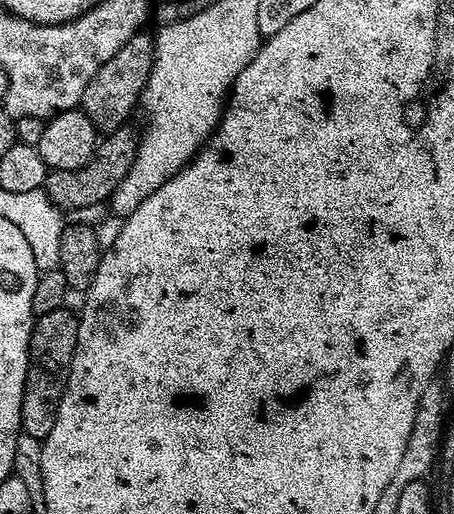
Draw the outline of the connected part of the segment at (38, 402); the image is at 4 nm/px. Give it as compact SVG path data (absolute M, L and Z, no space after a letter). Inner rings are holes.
M65 306L35 317L28 343L28 373L22 394L20 430L41 442L48 437L50 430L54 430L54 418L58 418L58 406L70 378L70 366L74 362L80 317L70 309Z

